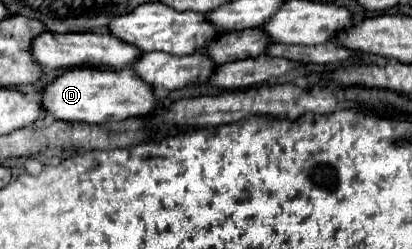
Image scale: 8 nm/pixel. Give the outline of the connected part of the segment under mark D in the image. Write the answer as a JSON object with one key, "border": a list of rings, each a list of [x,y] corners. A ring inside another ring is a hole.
{"border":[[[73,68],[51,80],[41,92],[41,106],[47,114],[61,122],[111,124],[135,116],[151,114],[159,104],[151,94],[151,86],[135,78],[131,70],[111,72],[99,68]]]}

